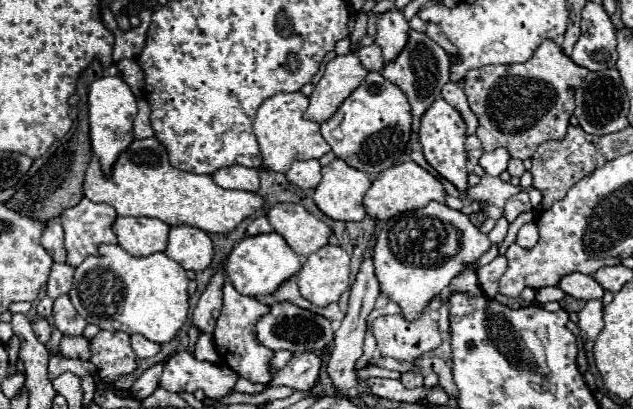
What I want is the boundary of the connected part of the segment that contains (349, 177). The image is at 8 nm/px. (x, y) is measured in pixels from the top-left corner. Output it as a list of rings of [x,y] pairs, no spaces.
[[[333,159],[321,169],[321,183],[315,189],[315,205],[337,221],[363,221],[363,195],[371,187],[367,173],[349,167],[343,159]]]

